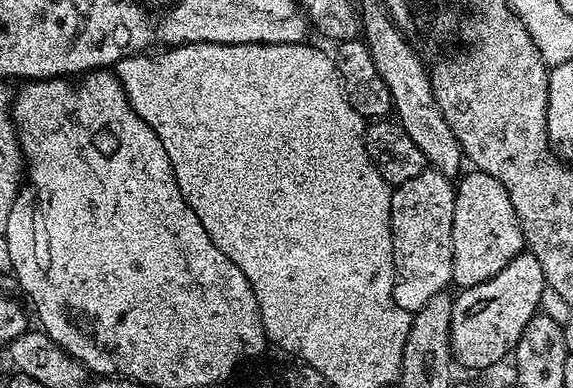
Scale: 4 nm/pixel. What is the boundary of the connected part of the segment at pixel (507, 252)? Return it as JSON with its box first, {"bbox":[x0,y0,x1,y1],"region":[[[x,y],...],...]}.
{"bbox":[451,170,525,289],"region":[[[476,170],[466,171],[460,177],[455,191],[455,214],[451,226],[451,242],[453,243],[453,279],[458,289],[479,286],[501,270],[525,248],[525,239],[519,218],[515,214],[513,199],[509,192],[491,174]]]}

